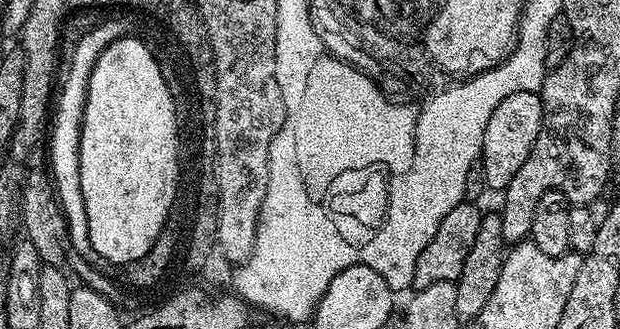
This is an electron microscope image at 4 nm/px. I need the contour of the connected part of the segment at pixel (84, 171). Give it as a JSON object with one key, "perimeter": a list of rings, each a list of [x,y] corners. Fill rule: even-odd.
{"perimeter":[[[118,36],[113,43],[99,56],[95,68],[91,72],[89,81],[89,91],[85,97],[85,115],[81,121],[81,142],[79,143],[79,180],[83,188],[83,204],[87,208],[87,228],[89,229],[89,239],[107,261],[115,258],[117,261],[138,258],[143,254],[149,243],[153,241],[153,234],[156,234],[156,225],[161,218],[165,218],[165,210],[169,200],[173,197],[173,174],[177,171],[177,166],[173,166],[173,106],[169,106],[169,94],[165,94],[165,86],[161,78],[157,78],[157,66],[153,66],[153,58],[149,58],[147,44],[140,37]]]}

